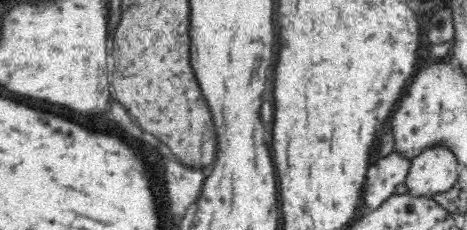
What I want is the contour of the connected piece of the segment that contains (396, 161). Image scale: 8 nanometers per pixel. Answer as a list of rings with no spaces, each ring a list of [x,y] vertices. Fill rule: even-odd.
[[[395,152],[377,160],[377,180],[369,180],[363,188],[363,208],[379,208],[395,195],[395,186],[405,182],[411,161]]]

